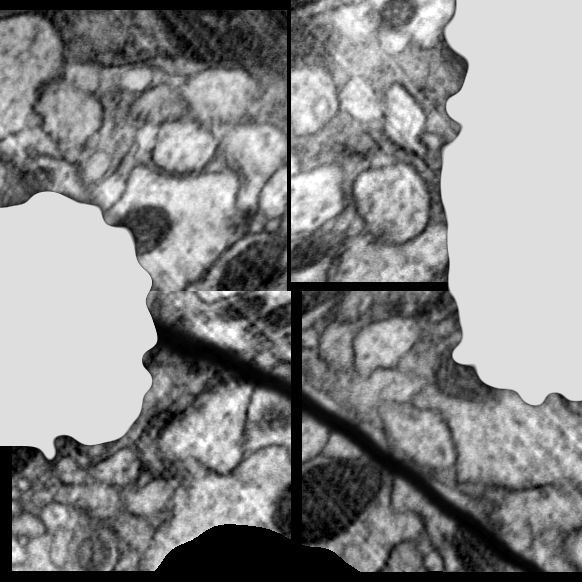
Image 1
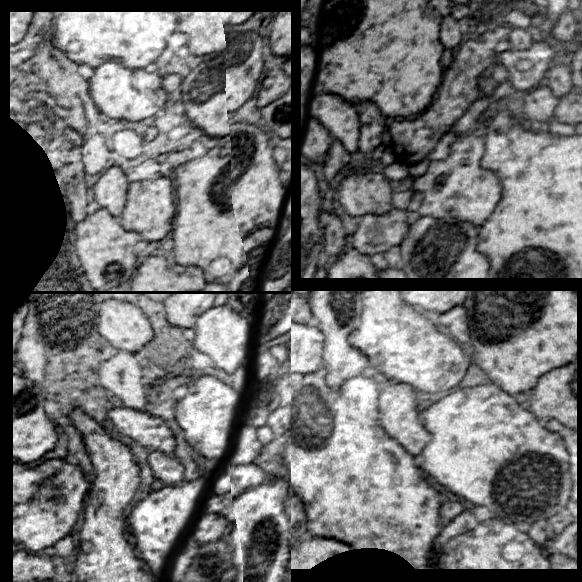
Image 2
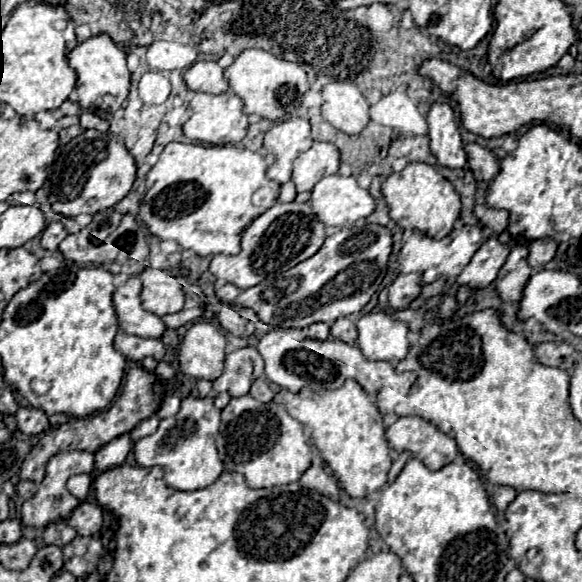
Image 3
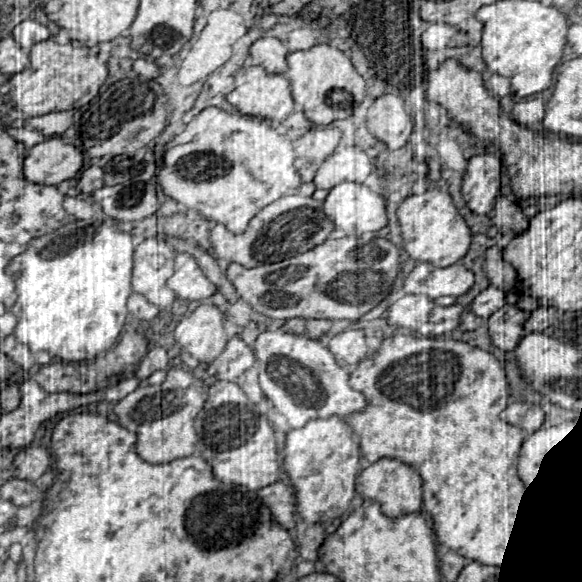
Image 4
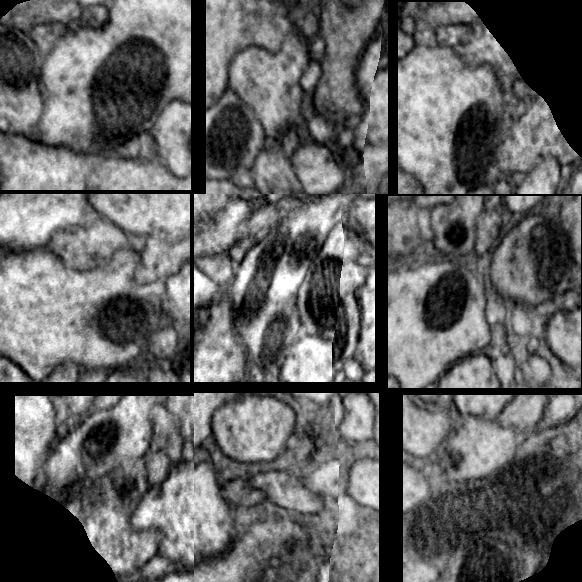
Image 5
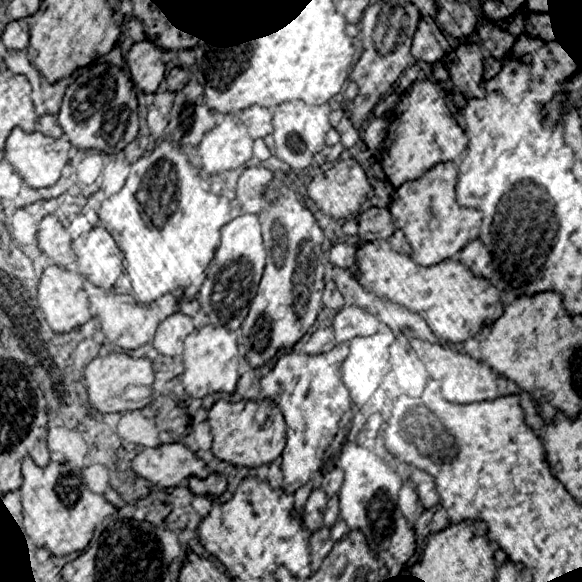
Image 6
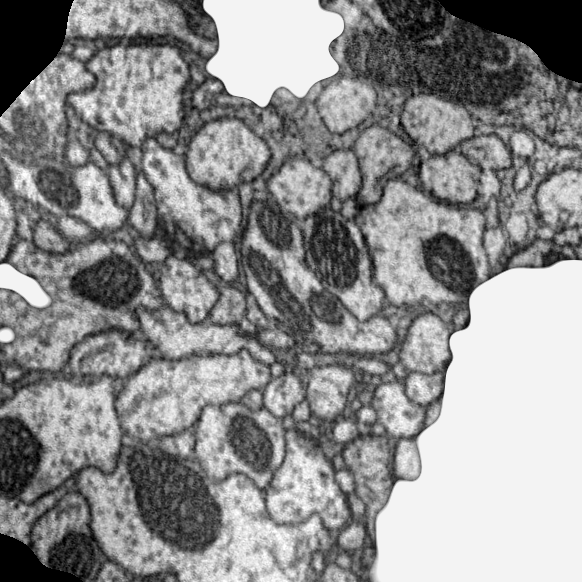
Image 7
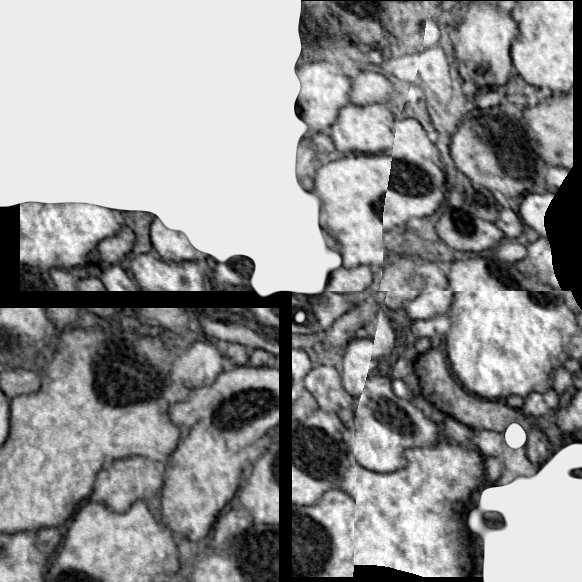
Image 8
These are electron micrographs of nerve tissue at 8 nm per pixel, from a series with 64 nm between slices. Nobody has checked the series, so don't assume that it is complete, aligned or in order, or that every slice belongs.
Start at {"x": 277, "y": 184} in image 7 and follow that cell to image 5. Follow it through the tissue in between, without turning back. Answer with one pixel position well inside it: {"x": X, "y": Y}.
{"x": 312, "y": 361}

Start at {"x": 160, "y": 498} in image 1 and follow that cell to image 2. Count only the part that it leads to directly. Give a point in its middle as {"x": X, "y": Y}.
{"x": 540, "y": 104}

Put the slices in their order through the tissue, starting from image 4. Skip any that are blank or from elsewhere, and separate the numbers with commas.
4, 8, 3, 2, 5, 7, 1, 6

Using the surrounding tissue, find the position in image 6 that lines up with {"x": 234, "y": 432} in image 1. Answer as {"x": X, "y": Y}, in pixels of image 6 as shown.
{"x": 430, "y": 160}

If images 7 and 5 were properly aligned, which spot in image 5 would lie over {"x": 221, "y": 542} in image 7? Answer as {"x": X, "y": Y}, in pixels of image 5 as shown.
{"x": 160, "y": 41}

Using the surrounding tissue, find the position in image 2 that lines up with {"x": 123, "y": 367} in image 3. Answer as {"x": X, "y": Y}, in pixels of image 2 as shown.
{"x": 390, "y": 117}

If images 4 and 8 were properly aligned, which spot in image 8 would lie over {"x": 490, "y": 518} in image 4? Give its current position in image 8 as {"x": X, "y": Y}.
{"x": 21, "y": 488}

